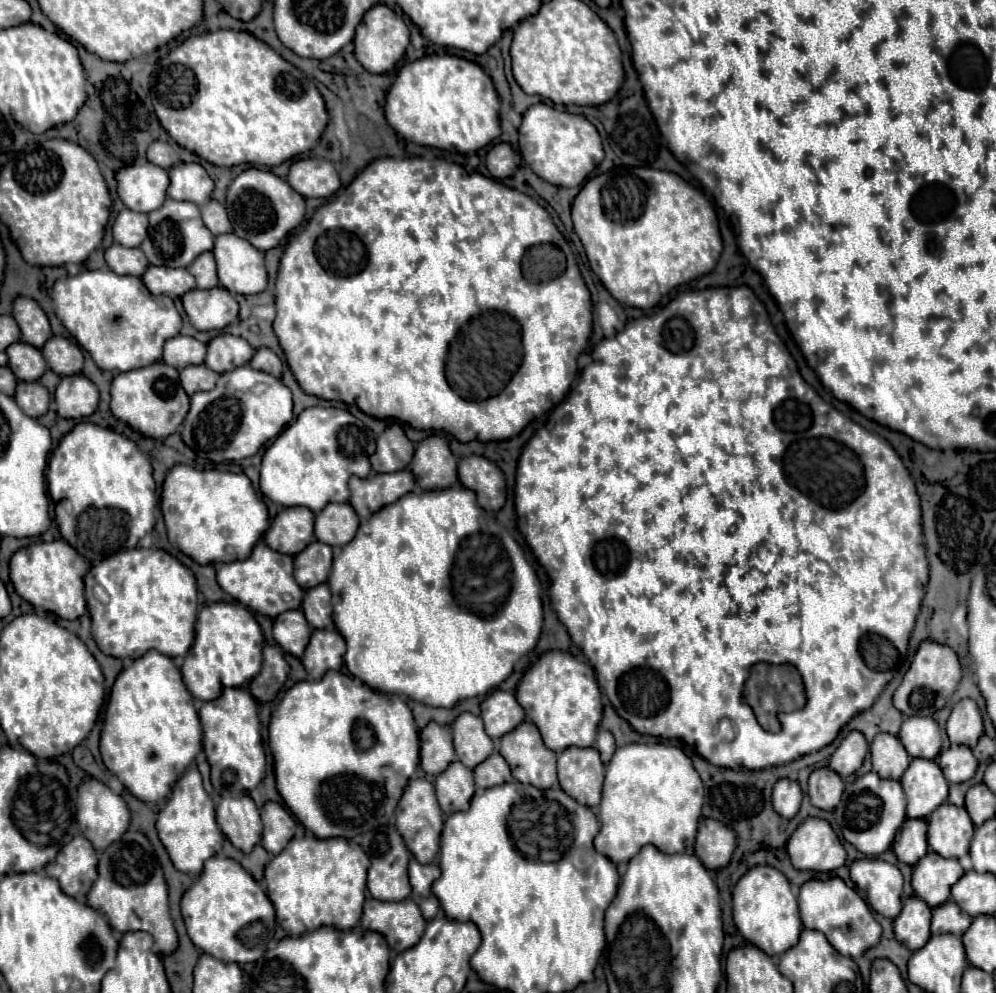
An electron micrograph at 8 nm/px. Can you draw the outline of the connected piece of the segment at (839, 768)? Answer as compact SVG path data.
M850 731L830 757L830 769L834 769L840 777L848 777L862 767L866 751L868 743L864 735L858 731Z

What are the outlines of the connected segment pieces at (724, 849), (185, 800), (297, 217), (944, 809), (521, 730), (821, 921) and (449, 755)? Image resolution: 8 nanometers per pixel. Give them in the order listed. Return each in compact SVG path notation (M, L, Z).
M702 819L696 835L696 857L706 865L706 869L726 867L736 849L736 833L714 821Z
M196 767L188 769L178 779L178 783L174 785L168 801L164 803L162 811L158 813L156 829L158 829L158 835L164 843L164 847L168 849L168 855L170 855L174 867L182 873L200 875L204 861L218 855L218 851L222 849L224 835L222 835L222 831L218 829L218 823L216 823L214 801L204 791L202 775Z
M250 167L230 183L226 195L226 211L230 213L230 221L238 237L250 241L258 251L268 251L278 247L278 243L302 223L304 197L270 171Z
M942 803L928 817L928 845L942 857L962 857L968 853L974 823L964 807Z
M532 721L520 723L500 739L500 753L512 769L514 779L550 789L556 783L556 753L546 749L538 727Z
M834 877L828 881L808 881L800 887L800 895L798 895L798 907L800 907L800 917L806 929L816 929L822 931L826 935L826 939L830 941L830 945L834 945L834 949L838 949L838 953L858 959L866 949L874 947L880 941L880 925L878 921L872 917L870 907L866 905L866 901L854 891L850 889L842 879Z
M428 723L420 731L420 769L428 775L438 775L454 759L450 727Z

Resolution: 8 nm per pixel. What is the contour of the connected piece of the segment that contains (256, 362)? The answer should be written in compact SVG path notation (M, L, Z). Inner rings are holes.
M258 349L248 365L250 365L252 369L270 373L270 375L274 375L274 377L280 377L280 375L282 375L282 361L280 361L278 355L276 355L274 351L270 351L270 349Z

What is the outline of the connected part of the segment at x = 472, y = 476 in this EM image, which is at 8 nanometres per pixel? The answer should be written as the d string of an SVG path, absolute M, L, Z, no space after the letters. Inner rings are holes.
M480 455L464 457L458 463L460 483L474 491L478 497L478 505L486 511L498 511L506 503L506 483L502 471Z

